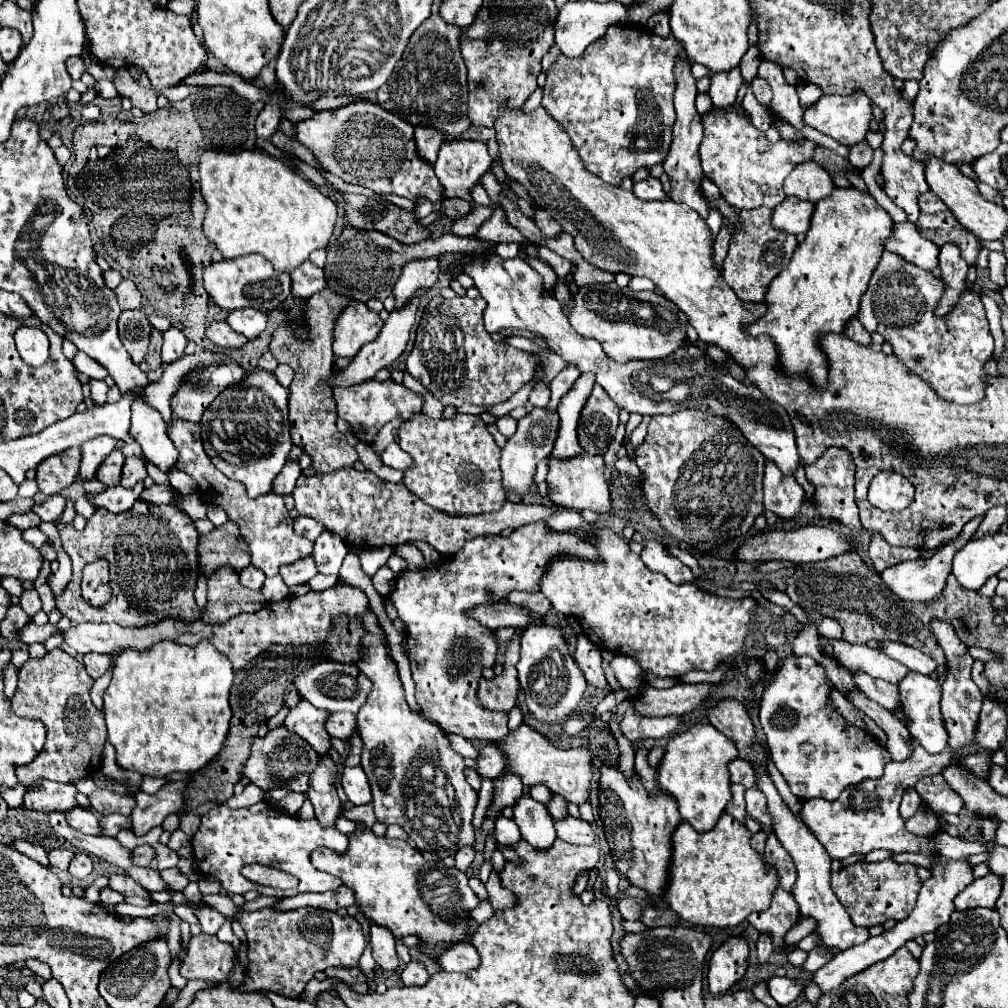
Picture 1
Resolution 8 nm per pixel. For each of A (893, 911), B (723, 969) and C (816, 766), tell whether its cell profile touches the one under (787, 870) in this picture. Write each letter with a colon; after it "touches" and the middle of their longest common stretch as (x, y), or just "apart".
A: apart
B: apart
C: apart

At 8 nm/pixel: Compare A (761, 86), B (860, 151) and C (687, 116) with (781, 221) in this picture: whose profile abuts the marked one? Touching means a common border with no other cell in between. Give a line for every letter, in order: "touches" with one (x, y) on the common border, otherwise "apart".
A: apart
B: apart
C: apart

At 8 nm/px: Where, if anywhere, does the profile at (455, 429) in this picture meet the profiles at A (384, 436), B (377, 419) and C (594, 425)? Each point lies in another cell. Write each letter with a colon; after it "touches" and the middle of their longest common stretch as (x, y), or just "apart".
A: touches (398, 430)
B: touches (412, 417)
C: apart

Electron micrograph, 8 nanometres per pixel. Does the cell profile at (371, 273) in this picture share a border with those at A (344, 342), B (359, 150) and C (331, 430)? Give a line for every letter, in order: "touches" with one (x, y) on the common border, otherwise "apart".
A: touches (358, 301)
B: apart
C: touches (338, 293)

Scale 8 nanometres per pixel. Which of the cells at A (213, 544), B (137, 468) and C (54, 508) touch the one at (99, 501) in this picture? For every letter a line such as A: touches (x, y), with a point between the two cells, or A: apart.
A: apart
B: touches (132, 486)
C: apart

